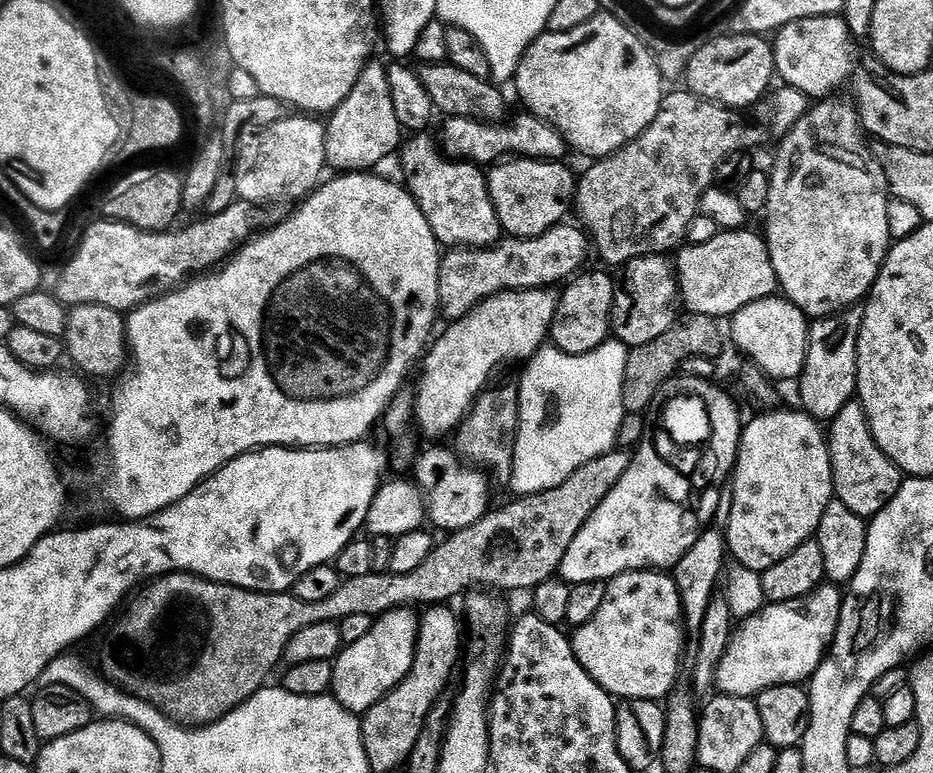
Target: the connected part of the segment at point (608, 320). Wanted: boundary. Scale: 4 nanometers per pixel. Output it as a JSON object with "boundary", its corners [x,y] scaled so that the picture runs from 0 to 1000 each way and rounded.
{"boundary":[[[629,352],[618,356],[603,374],[606,378],[599,379],[596,391],[589,440],[594,449],[607,458],[632,458],[632,453],[645,448],[653,439],[656,427],[656,397],[661,364],[657,358],[655,362],[647,352]]]}

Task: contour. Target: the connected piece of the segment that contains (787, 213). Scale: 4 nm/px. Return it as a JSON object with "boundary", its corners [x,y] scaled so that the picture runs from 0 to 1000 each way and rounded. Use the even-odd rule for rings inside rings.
{"boundary":[[[884,127],[871,133],[863,150],[835,182],[836,193],[832,197],[832,213],[825,217],[825,256],[821,278],[818,281],[820,285],[817,300],[823,312],[823,327],[825,339],[830,344],[835,376],[867,411],[895,409],[897,404],[907,404],[910,398],[919,397],[935,376],[947,336],[952,332],[952,323],[958,314],[954,308],[954,291],[950,288],[950,266],[954,257],[950,225],[944,212],[939,211],[931,188],[929,185],[926,188],[926,181],[928,182],[928,176],[924,169],[922,147],[916,138],[912,133],[904,135],[900,127]]]}

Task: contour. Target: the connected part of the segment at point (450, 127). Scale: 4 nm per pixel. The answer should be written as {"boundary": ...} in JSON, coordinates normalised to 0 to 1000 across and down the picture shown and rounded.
{"boundary":[[[561,147],[553,158],[542,166],[541,159],[519,160],[516,155],[505,155],[494,150],[479,151],[476,160],[477,203],[489,210],[501,210],[511,215],[531,215],[546,204],[565,204],[568,207],[589,207],[600,210],[606,206],[607,188],[598,167],[569,147]]]}

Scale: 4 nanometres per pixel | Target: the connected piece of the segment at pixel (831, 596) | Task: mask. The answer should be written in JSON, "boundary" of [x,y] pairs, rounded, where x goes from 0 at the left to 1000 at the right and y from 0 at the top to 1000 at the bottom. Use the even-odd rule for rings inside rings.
{"boundary":[[[886,753],[854,776],[837,781],[820,780],[816,792],[808,793],[803,802],[792,803],[791,811],[786,816],[782,836],[765,871],[766,889],[778,900],[809,903],[825,887],[869,881],[871,872],[878,867],[879,859],[886,849],[892,827],[896,824],[900,787],[904,783],[905,771],[901,762]]]}

